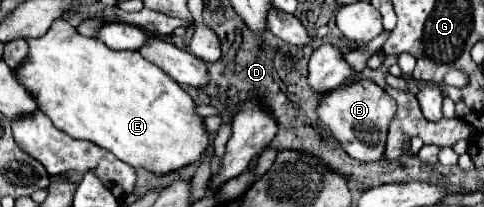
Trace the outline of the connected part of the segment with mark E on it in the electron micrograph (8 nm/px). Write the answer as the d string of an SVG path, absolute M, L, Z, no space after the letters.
M64 18L56 20L42 38L28 38L26 42L30 52L22 68L16 70L16 76L26 90L34 94L40 110L68 136L88 140L112 152L128 166L144 168L156 176L194 164L208 150L208 130L204 128L204 118L196 112L194 100L164 70L146 62L140 52L118 52L106 48L98 38L80 36Z

